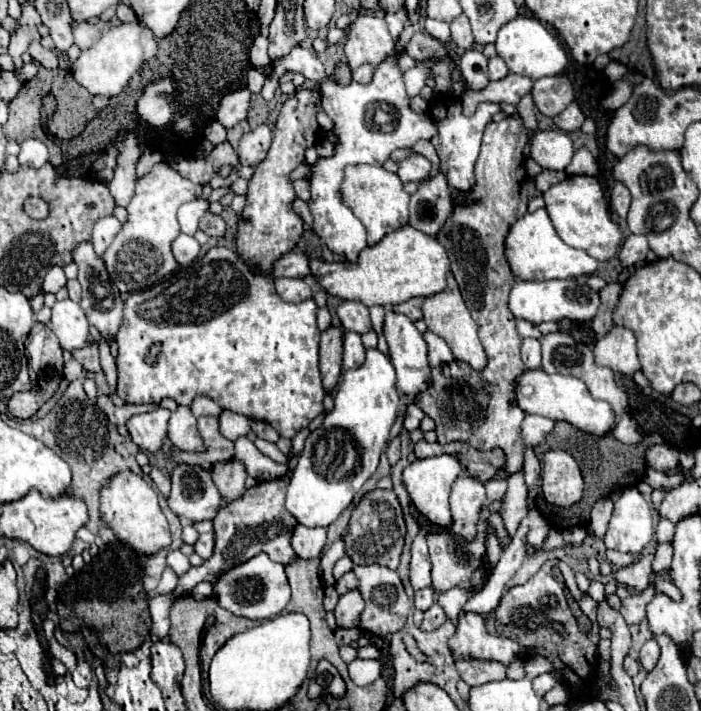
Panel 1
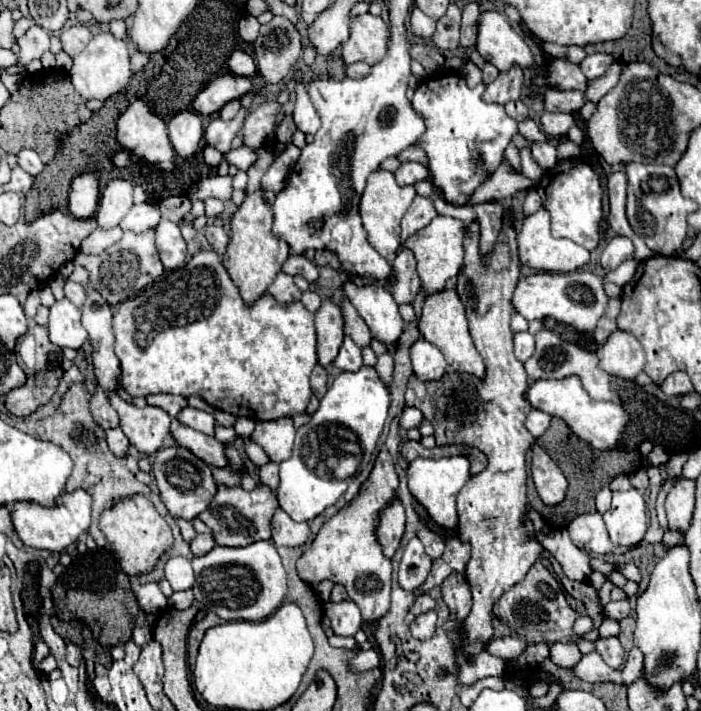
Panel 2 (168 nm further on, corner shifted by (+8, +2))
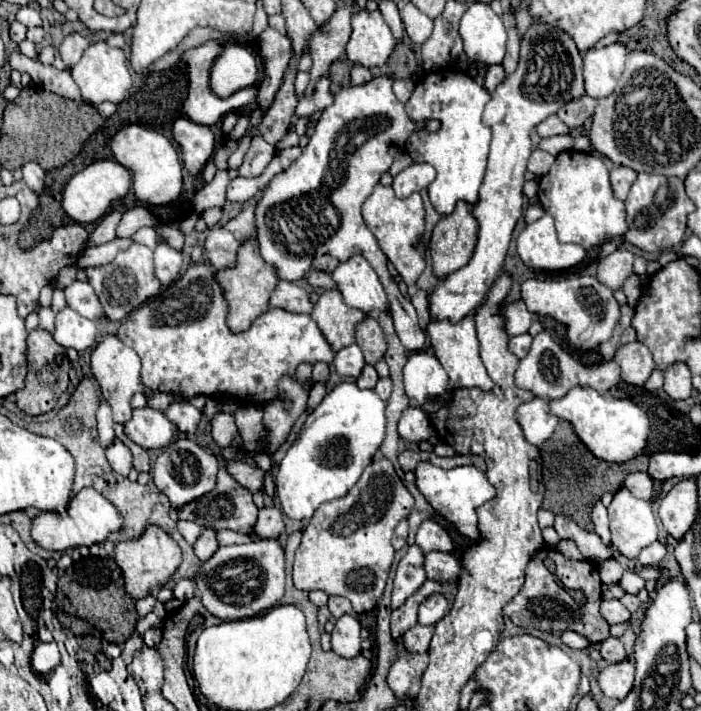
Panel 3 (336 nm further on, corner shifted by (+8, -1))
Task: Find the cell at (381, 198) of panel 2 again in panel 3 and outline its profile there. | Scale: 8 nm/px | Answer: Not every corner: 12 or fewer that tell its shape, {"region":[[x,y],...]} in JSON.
{"region":[[376,185],[368,229],[412,289],[426,267],[424,205]]}

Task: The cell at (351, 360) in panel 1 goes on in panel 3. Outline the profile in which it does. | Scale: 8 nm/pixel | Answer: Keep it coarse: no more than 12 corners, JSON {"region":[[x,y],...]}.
{"region":[[356,343],[340,349],[334,359],[344,377],[358,377],[366,365]]}

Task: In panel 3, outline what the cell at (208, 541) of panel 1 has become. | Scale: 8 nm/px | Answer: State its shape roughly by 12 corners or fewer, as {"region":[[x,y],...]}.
{"region":[[214,529],[204,533],[194,543],[198,559],[208,561],[218,549]]}

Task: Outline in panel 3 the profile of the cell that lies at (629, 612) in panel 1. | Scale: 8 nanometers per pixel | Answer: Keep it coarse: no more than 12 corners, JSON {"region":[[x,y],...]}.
{"region":[[618,599],[602,601],[600,615],[612,623],[630,619],[630,611]]}

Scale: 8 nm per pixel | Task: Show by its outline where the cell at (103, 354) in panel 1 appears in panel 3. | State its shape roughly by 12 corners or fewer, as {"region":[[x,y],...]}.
{"region":[[142,407],[124,425],[128,439],[162,449],[176,425],[162,411]]}

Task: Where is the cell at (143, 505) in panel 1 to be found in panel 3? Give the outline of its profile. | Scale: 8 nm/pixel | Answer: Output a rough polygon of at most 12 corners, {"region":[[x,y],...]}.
{"region":[[150,525],[118,543],[126,593],[142,599],[182,563],[176,541]]}

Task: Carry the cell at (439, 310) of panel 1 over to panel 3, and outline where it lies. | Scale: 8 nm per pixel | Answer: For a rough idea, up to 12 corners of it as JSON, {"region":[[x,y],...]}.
{"region":[[476,321],[426,329],[452,387],[494,387],[478,353]]}

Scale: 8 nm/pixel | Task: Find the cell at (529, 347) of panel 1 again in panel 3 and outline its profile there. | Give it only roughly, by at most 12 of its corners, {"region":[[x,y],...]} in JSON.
{"region":[[528,333],[510,337],[508,349],[518,359],[528,353],[532,337]]}

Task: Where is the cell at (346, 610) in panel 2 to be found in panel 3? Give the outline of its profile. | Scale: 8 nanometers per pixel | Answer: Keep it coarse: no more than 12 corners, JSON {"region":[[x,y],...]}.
{"region":[[342,615],[332,629],[332,651],[352,659],[362,651],[360,623]]}

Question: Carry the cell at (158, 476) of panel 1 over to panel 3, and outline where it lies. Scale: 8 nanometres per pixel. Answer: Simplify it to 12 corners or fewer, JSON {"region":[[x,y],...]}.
{"region":[[120,425],[116,437],[120,437],[132,451],[134,469],[148,471],[150,455],[140,445],[132,443]]}

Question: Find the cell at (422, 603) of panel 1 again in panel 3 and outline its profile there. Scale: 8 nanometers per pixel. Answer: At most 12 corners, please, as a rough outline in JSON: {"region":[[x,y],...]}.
{"region":[[444,595],[420,603],[418,623],[436,625],[448,613]]}

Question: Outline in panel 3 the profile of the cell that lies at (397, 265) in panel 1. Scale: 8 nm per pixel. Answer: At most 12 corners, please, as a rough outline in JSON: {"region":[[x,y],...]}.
{"region":[[466,201],[432,231],[434,273],[470,261],[478,221]]}

